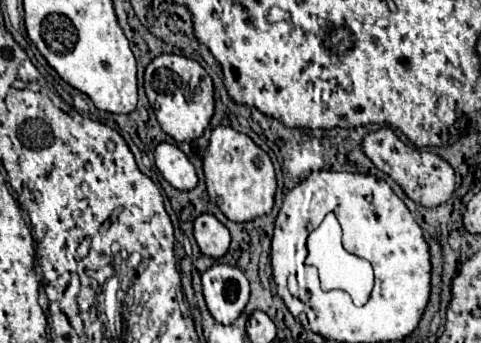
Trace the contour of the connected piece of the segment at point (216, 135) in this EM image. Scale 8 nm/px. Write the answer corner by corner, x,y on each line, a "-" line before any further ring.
230,126
212,130
210,144
204,156
206,188
212,200
220,198
222,214
232,222
250,222
258,216
270,214
276,194
276,174
270,156
254,144
254,140

